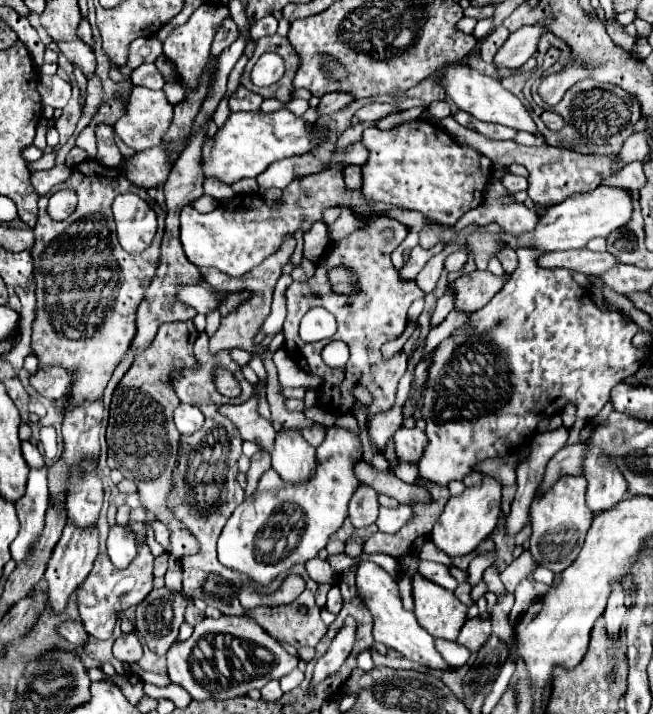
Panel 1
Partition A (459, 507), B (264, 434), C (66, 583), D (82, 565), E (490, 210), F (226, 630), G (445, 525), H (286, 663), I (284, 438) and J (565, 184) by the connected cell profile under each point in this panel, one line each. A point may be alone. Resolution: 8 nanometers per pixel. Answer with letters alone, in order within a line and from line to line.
A G
B
C D
E
F H
I
J

